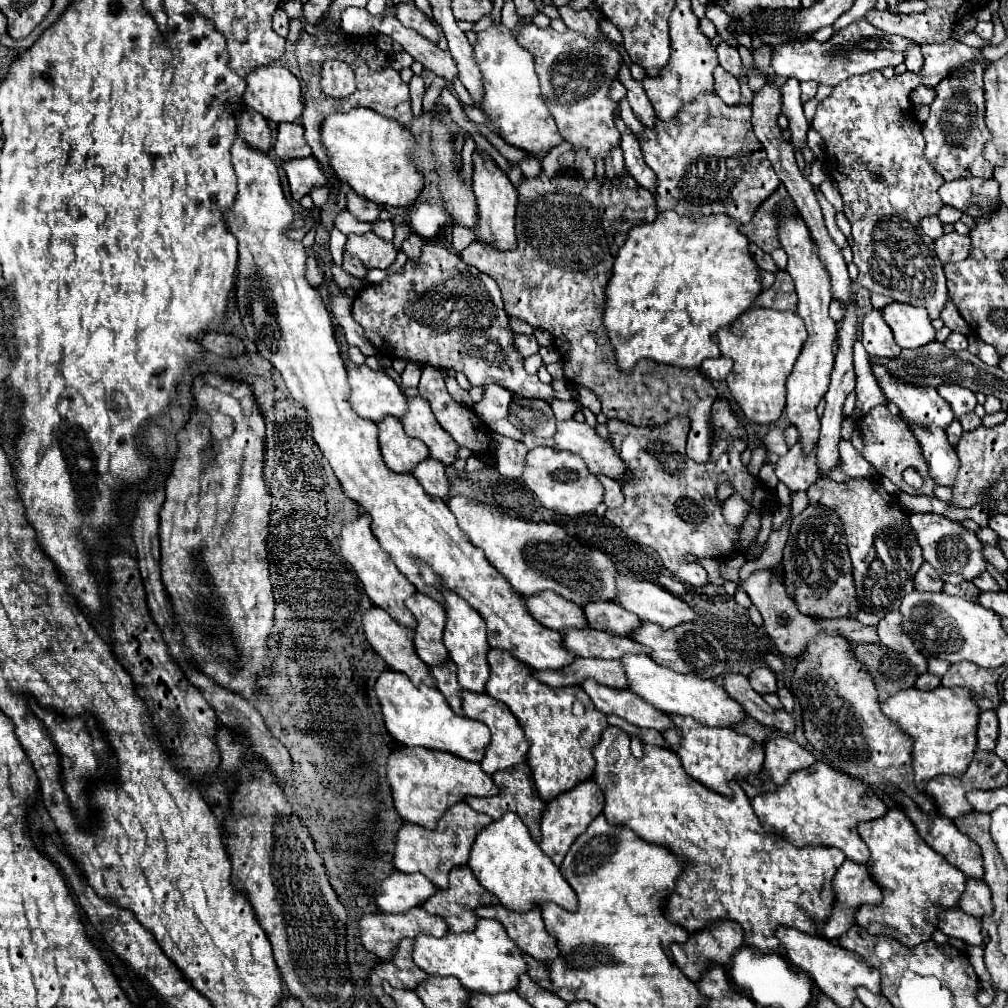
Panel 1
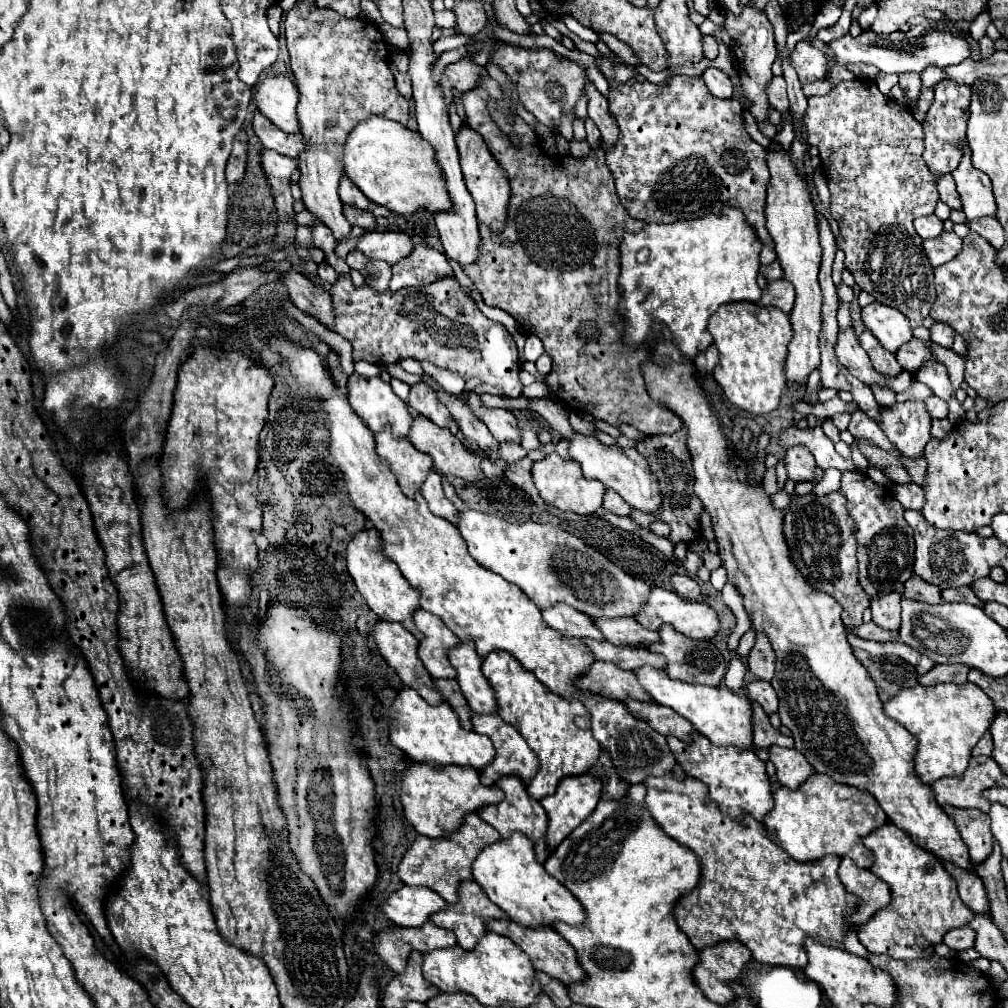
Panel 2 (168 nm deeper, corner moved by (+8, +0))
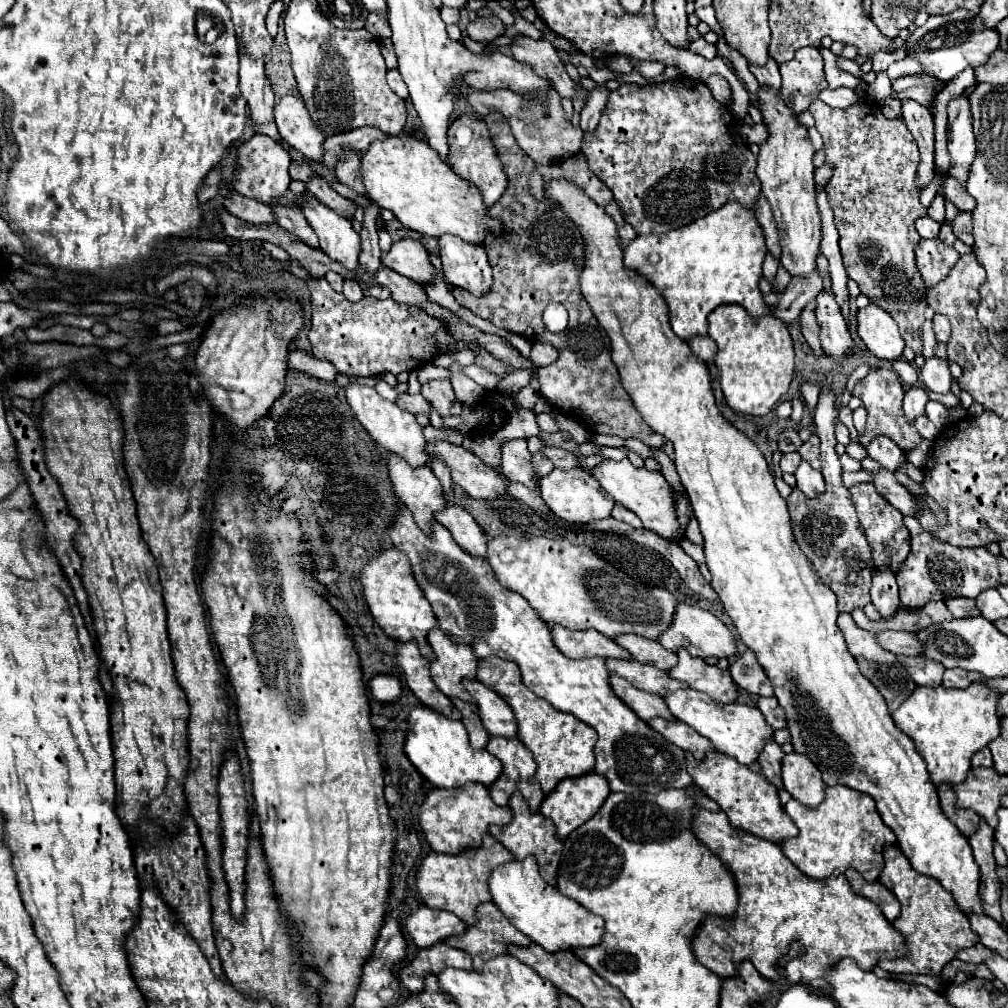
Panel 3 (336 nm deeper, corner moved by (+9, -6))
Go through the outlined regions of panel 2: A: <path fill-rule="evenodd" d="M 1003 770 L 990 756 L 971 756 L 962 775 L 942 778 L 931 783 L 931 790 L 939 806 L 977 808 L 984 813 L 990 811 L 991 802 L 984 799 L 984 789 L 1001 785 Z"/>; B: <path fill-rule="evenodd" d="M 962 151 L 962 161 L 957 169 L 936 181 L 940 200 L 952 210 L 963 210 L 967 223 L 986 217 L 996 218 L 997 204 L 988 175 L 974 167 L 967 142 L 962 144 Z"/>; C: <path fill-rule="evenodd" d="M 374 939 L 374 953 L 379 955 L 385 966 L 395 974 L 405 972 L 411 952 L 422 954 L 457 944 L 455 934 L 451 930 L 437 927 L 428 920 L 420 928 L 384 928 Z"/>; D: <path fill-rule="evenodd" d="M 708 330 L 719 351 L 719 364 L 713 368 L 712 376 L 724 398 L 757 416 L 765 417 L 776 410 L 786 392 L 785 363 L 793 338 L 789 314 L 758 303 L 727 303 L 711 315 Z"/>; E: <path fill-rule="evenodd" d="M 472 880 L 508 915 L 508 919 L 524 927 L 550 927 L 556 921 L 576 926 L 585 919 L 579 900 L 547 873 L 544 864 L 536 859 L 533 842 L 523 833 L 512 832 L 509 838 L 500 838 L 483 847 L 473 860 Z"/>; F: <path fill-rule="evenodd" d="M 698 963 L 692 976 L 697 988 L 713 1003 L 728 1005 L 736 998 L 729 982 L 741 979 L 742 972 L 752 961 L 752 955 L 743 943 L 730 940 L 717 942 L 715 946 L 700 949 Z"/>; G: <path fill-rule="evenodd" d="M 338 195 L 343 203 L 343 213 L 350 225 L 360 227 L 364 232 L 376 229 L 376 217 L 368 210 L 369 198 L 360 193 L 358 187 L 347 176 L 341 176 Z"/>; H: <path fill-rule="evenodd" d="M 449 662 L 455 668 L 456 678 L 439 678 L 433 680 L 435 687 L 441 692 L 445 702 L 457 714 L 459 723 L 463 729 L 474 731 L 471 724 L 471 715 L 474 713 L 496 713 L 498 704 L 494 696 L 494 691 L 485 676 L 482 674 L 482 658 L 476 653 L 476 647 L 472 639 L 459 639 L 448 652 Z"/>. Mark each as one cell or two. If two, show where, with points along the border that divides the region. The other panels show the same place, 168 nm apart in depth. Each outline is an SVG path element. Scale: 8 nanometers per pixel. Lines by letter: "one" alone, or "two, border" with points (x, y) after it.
A: one
B: two, border (952, 173), (956, 191), (962, 209)
C: one
D: one
E: one
F: one
G: two, border (343, 206), (349, 204), (361, 210), (368, 210)
H: two, border (456, 678), (455, 680), (460, 692), (472, 711)

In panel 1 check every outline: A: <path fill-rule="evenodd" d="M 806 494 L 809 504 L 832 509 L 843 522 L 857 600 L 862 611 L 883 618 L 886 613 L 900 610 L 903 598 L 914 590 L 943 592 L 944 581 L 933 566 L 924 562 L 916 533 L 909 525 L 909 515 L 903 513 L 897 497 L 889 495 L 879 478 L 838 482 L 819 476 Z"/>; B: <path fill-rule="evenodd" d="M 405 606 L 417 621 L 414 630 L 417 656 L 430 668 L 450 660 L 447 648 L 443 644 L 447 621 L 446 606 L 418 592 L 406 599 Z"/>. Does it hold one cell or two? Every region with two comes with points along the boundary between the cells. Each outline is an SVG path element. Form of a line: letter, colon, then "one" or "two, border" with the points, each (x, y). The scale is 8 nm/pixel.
A: two, border (923, 561), (913, 577), (914, 589)
B: one

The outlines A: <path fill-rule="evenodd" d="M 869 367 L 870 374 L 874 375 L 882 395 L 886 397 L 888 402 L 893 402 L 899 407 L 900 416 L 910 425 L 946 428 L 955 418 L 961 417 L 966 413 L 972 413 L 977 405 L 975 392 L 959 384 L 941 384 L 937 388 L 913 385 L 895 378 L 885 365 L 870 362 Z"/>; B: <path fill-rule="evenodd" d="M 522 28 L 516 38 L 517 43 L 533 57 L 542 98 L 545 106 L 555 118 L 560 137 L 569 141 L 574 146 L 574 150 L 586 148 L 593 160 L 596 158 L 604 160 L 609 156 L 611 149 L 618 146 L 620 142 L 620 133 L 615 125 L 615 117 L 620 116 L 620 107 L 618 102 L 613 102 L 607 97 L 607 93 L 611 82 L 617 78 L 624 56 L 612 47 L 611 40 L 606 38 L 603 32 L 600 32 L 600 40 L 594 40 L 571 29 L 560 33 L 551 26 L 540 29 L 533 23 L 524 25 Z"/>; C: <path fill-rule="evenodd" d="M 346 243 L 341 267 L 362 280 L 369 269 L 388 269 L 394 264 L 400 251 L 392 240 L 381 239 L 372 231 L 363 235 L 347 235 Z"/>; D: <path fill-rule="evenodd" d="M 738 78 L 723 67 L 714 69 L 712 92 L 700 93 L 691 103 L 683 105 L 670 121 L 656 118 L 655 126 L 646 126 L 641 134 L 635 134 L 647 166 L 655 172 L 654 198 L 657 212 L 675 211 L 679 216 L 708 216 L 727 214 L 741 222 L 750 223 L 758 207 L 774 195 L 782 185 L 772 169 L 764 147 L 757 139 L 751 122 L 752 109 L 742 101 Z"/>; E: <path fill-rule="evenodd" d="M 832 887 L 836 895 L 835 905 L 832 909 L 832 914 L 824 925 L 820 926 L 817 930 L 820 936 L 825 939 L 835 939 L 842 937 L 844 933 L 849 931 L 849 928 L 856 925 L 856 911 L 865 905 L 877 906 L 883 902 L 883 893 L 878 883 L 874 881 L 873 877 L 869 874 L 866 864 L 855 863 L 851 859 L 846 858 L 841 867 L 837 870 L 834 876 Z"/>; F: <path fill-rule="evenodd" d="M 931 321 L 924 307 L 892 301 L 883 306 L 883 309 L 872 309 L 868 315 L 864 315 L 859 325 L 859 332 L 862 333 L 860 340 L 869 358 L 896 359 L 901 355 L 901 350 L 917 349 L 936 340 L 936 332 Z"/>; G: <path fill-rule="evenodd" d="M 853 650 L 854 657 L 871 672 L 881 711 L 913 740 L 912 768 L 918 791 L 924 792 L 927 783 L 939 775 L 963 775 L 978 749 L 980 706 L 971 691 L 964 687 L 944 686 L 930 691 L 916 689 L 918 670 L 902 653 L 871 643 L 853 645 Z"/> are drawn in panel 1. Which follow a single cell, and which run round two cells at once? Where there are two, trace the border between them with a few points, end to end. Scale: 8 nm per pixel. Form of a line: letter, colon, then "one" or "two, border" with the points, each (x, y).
A: two, border (937, 388), (936, 391), (950, 406), (952, 413), (956, 417)
B: one
C: two, border (344, 252), (356, 256), (368, 269)
D: two, border (713, 91), (727, 104), (740, 103)
E: one
F: two, border (880, 309), (884, 322), (890, 329), (896, 344), (901, 349)
G: two, border (913, 686), (899, 690), (880, 702)

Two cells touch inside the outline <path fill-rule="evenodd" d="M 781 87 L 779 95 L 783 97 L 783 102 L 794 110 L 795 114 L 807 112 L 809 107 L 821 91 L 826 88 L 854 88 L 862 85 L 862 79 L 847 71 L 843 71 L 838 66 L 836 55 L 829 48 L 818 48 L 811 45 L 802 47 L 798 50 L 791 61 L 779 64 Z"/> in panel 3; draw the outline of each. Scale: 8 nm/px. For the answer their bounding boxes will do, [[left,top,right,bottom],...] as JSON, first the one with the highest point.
[[779,47,828,114],[819,48,862,89]]

